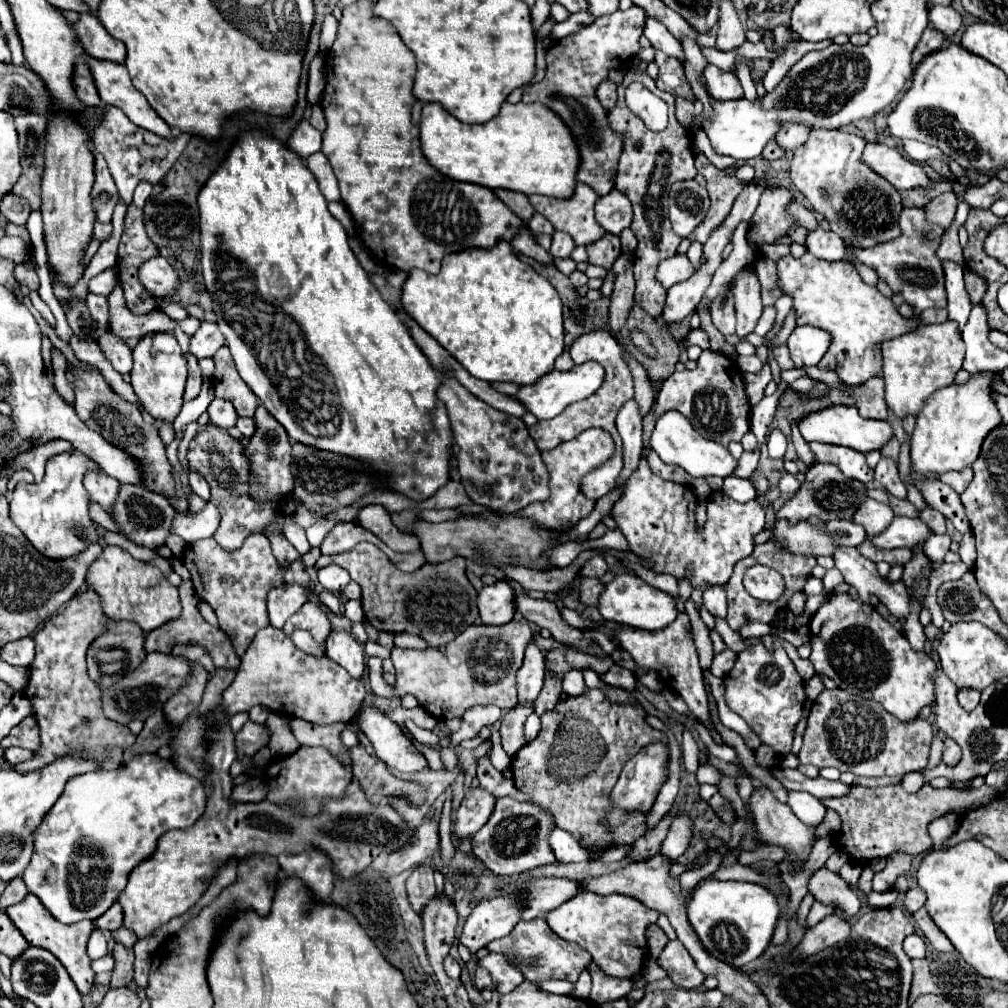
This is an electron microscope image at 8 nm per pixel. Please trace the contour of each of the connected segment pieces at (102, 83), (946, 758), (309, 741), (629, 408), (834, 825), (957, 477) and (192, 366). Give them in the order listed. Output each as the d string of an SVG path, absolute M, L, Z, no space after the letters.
M92 58L86 60L104 104L120 108L138 128L168 140L174 138L172 128L152 110L152 106L148 106L148 102L144 102L144 94L132 86L126 66L116 66L114 62L96 62Z
M946 738L944 740L944 754L942 754L942 762L946 766L956 766L962 758L962 752L960 752L960 746L956 742L952 742L952 738Z
M300 718L290 720L290 730L296 736L300 746L322 746L332 756L336 756L344 766L352 766L350 750L340 740L340 734L344 728L346 728L344 722L330 724L330 726L318 726L318 724L304 722Z
M626 402L616 418L616 428L624 442L624 468L616 478L616 488L624 488L632 470L638 468L642 458L642 416L636 402Z
M828 810L824 822L816 828L816 834L822 838L822 836L828 836L828 834L832 834L836 830L840 830L840 820L836 818L836 812L834 810Z
M964 468L964 470L958 470L958 472L946 472L940 476L940 480L944 484L948 484L950 488L954 488L958 494L962 494L968 484L972 482L972 470L970 468Z
M188 352L188 354L186 354L186 360L188 360L188 382L186 382L184 402L196 398L198 392L200 392L200 386L202 386L202 372L200 372L200 366L198 366L196 356Z

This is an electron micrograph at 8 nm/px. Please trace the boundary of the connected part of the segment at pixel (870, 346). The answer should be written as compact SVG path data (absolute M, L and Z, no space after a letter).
M806 252L798 260L786 256L776 264L780 274L778 282L784 294L794 298L796 322L810 324L832 334L832 346L820 360L818 368L836 370L836 374L850 386L858 386L882 372L882 354L876 352L876 346L918 328L916 318L904 318L894 302L880 294L876 286L868 286L854 264L848 264L846 260L828 262Z

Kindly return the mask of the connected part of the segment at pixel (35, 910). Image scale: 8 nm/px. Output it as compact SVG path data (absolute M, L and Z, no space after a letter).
M28 894L28 898L24 898L24 902L20 902L16 906L10 906L8 916L16 924L16 928L22 932L22 936L28 940L30 946L44 948L60 960L60 964L66 968L66 972L70 974L72 982L76 984L76 988L82 996L90 994L90 988L94 984L94 970L90 968L90 958L86 954L86 944L88 944L88 938L94 930L94 922L78 922L78 924L72 924L72 926L64 926L64 924L56 922L48 914L48 910L44 910L44 906L40 906L40 900L36 900L34 894Z

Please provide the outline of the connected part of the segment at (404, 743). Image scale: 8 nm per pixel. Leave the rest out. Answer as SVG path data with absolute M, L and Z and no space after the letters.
M368 708L360 716L360 728L372 742L378 758L400 772L420 772L428 766L426 758L414 748L414 744L376 708Z

